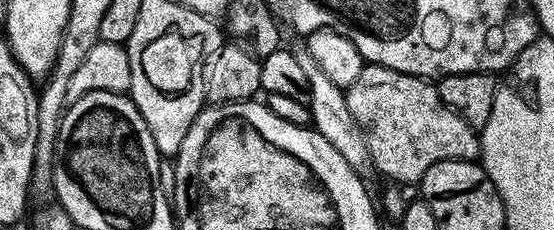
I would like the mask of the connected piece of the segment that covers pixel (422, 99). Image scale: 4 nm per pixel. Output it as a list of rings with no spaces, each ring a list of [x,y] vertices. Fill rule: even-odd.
[[[367,63],[345,94],[349,113],[353,113],[353,121],[357,121],[369,145],[374,170],[388,175],[388,180],[400,185],[419,183],[437,161],[480,158],[480,132],[441,101],[434,82],[394,71],[380,63]]]

